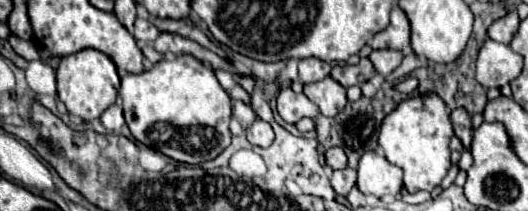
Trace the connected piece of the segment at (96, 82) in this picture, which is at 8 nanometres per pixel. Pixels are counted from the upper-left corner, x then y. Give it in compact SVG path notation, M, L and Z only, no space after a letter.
M85 48L85 50L79 50L75 54L61 58L61 64L57 68L59 100L65 104L69 114L81 116L87 122L97 120L103 114L103 110L115 104L117 86L119 86L119 74L113 60L107 54L93 48Z

